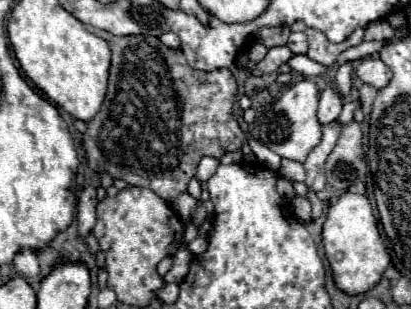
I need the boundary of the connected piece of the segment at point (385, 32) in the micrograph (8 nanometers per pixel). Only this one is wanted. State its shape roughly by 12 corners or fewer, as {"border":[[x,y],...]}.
{"border":[[386,20],[369,24],[365,41],[381,41],[395,33]]}

